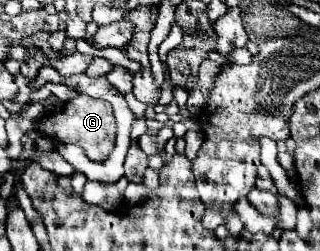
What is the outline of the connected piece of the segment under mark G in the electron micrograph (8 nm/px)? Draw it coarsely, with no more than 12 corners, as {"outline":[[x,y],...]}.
{"outline":[[87,94],[35,126],[57,142],[73,142],[89,160],[115,146],[111,104]]}

